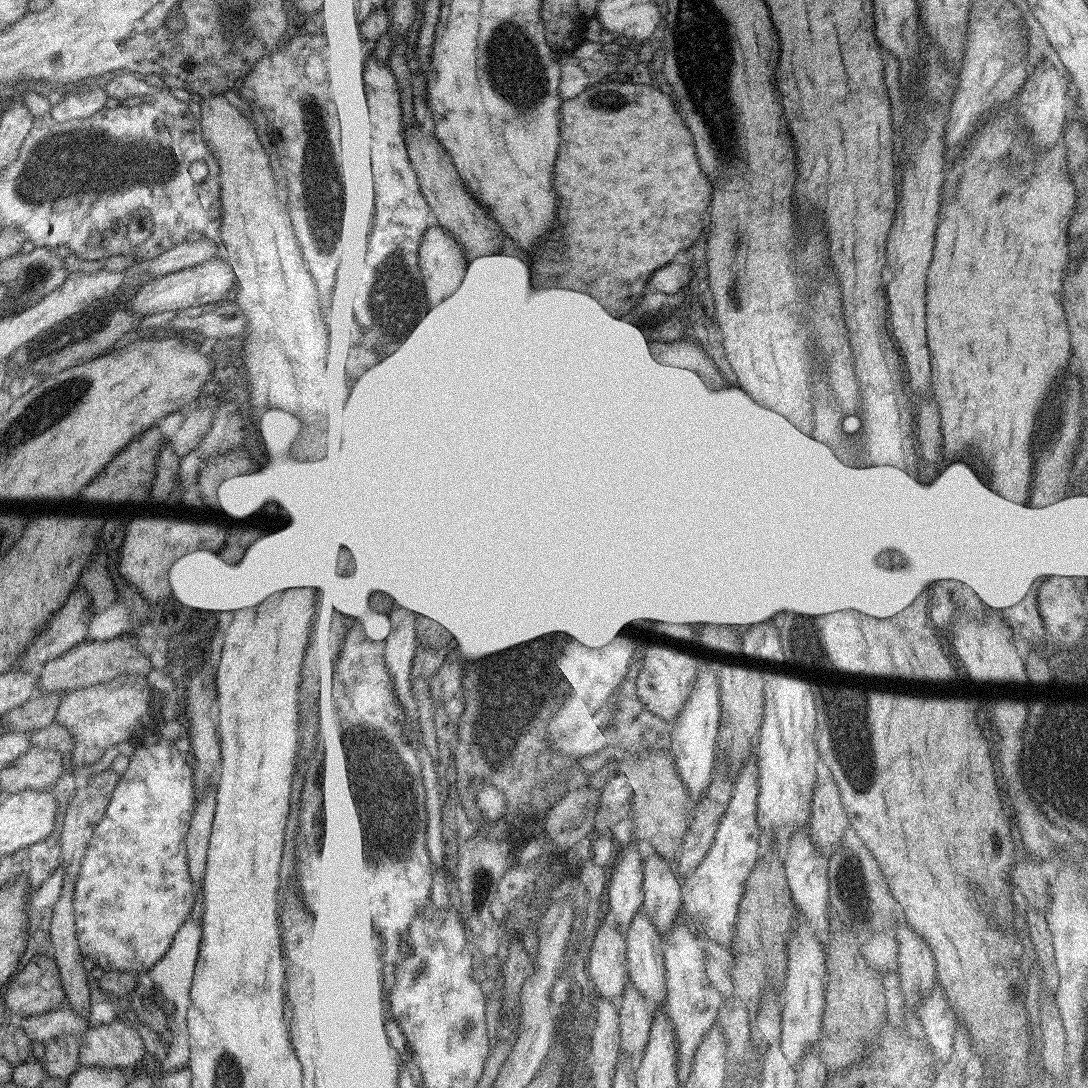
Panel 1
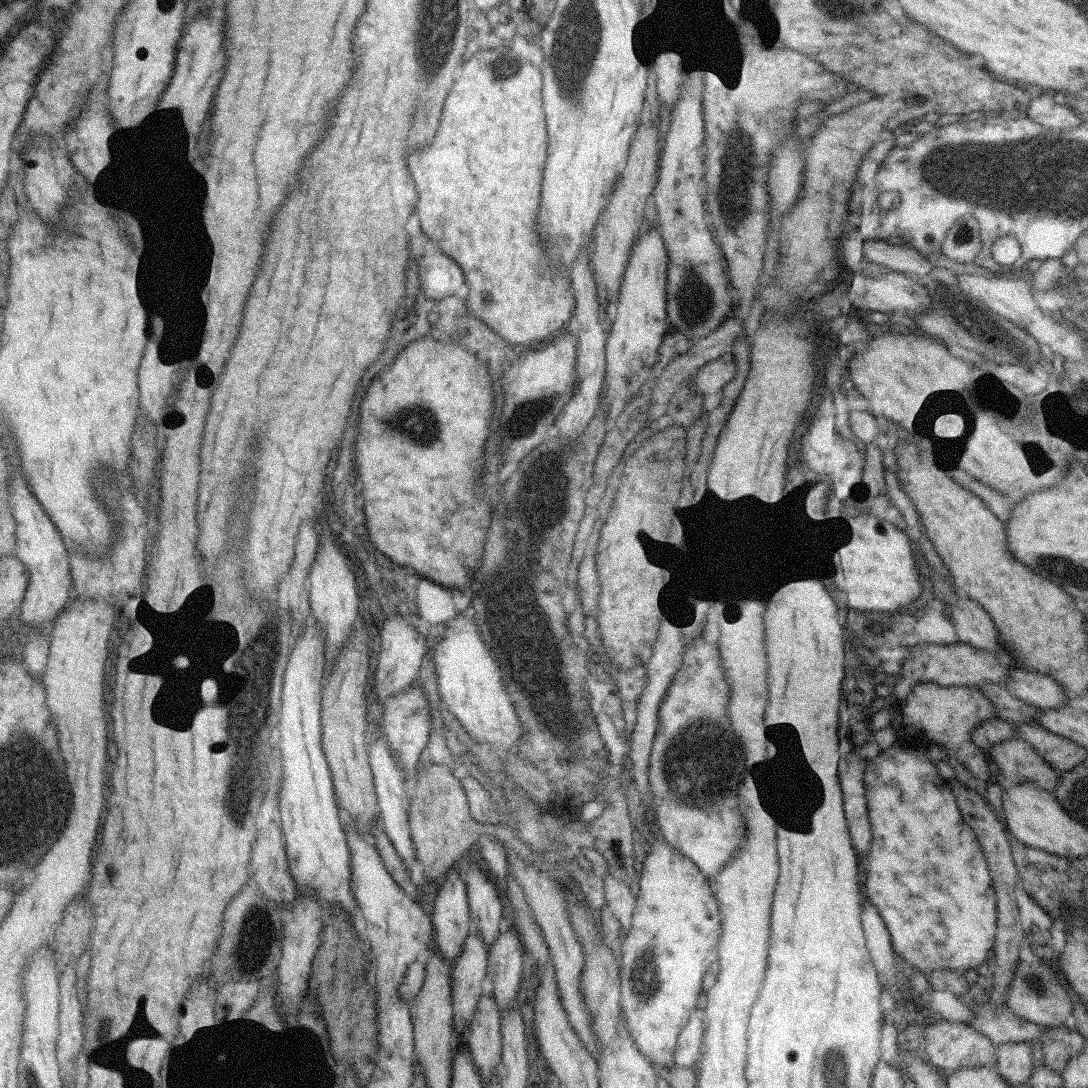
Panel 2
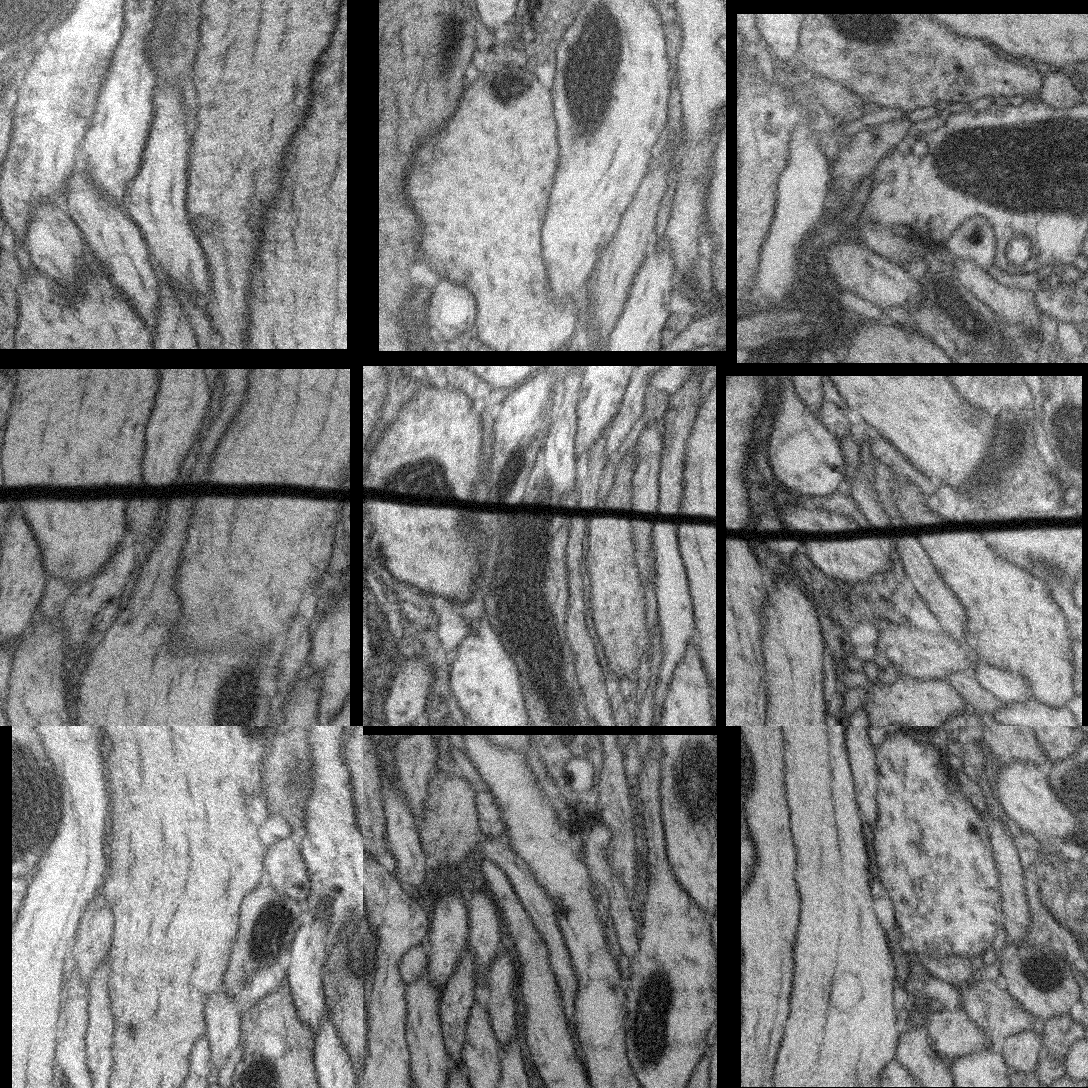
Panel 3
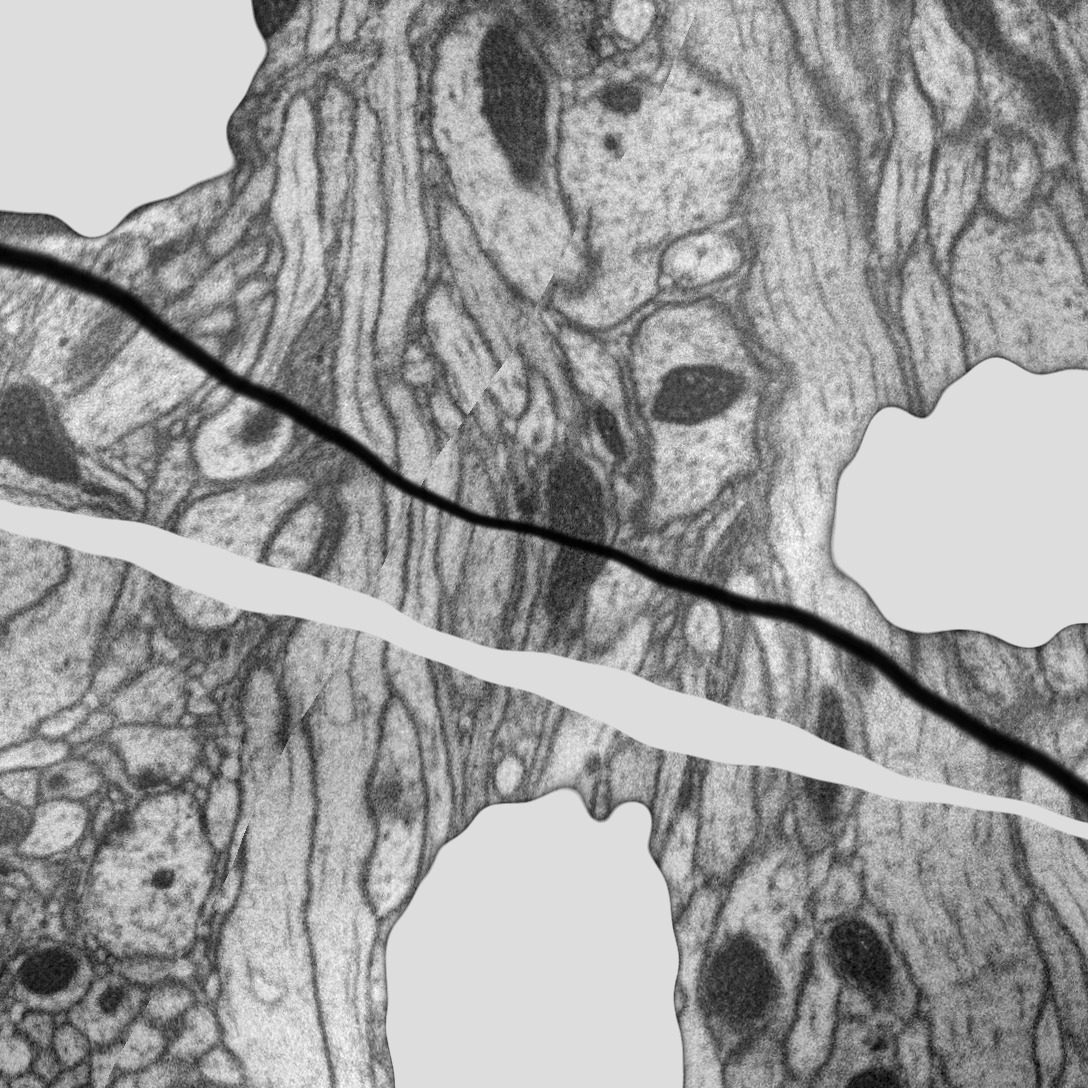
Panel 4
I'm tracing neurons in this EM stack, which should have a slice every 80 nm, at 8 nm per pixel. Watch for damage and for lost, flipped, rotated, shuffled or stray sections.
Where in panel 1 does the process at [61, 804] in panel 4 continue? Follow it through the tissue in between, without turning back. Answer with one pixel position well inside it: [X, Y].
[24, 819]

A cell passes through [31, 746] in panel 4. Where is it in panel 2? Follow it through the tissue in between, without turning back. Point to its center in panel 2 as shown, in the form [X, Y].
[1081, 728]

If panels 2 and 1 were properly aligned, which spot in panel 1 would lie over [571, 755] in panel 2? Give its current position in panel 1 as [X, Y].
[500, 762]

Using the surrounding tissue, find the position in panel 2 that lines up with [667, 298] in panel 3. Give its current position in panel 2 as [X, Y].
[664, 312]

